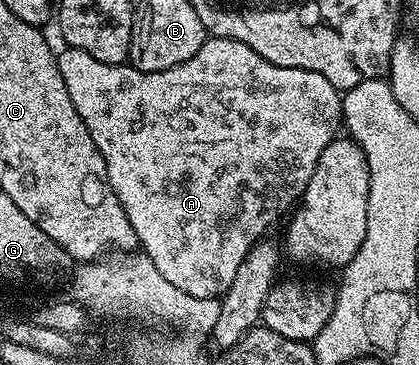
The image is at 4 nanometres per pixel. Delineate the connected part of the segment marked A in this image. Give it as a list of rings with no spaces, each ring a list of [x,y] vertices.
[[[206,37],[191,60],[175,64],[175,68],[167,68],[163,72],[143,72],[131,64],[103,64],[103,60],[95,60],[95,56],[87,56],[87,52],[74,46],[62,51],[57,54],[57,63],[63,84],[67,84],[67,96],[71,96],[75,112],[79,112],[83,124],[87,124],[87,132],[91,132],[91,140],[95,140],[95,148],[99,148],[103,156],[109,183],[119,196],[119,204],[123,204],[123,212],[127,212],[127,220],[131,220],[131,228],[135,228],[138,247],[153,261],[155,268],[159,268],[159,273],[175,284],[175,288],[187,292],[187,296],[221,298],[231,286],[235,272],[243,266],[249,250],[263,238],[265,226],[271,225],[285,209],[288,211],[305,193],[311,172],[315,172],[319,156],[323,156],[323,148],[338,137],[343,122],[342,95],[333,87],[331,80],[319,76],[319,72],[271,64],[271,60],[259,56],[259,52],[247,48],[247,44],[230,38]]]

